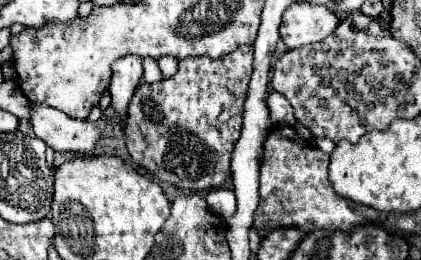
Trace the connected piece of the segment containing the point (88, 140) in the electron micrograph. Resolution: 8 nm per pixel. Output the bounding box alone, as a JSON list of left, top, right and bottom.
[28,103,102,151]

